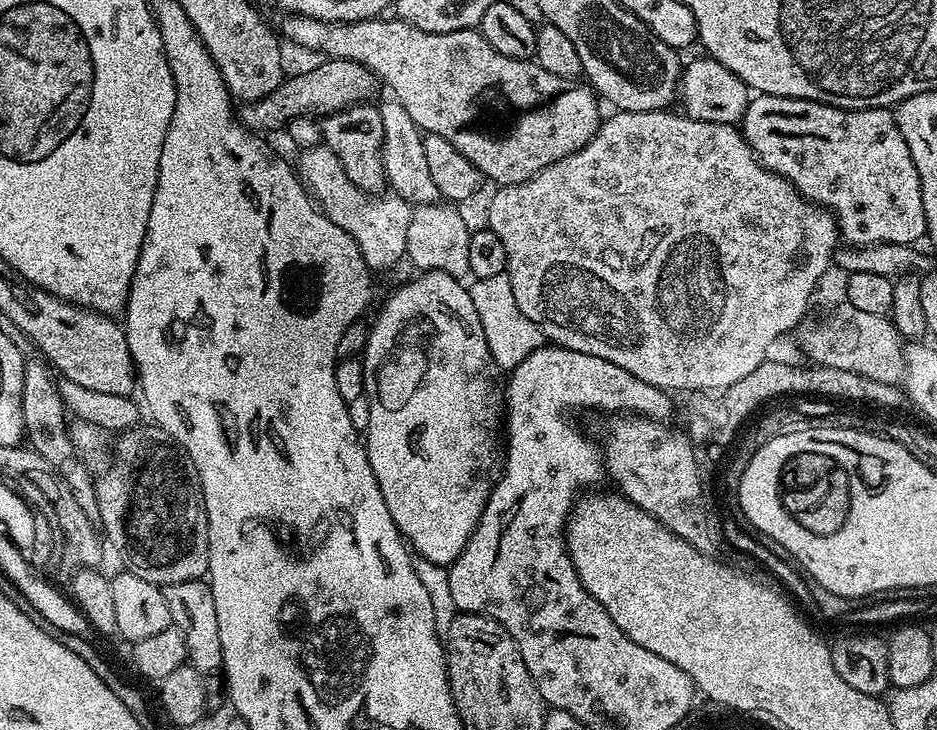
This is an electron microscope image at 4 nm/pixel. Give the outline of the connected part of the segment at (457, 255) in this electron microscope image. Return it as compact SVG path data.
M448 202L421 204L413 207L410 231L406 234L406 260L420 272L445 272L457 278L469 275L470 238L472 232L459 212Z

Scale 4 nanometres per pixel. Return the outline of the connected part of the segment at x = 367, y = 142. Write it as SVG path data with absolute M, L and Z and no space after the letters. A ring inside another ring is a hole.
M365 102L355 104L349 108L343 108L340 112L331 112L330 115L320 120L320 139L329 148L338 154L342 170L346 170L346 176L362 190L367 192L383 193L386 188L383 166L383 126L382 114L375 103Z

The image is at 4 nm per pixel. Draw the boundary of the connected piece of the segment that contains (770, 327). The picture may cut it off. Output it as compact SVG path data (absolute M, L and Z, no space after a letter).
M613 111L613 116L601 123L594 138L574 154L546 166L546 170L526 182L497 187L488 204L486 224L498 234L502 246L506 246L507 273L510 286L514 286L518 310L537 324L553 345L594 354L594 358L606 358L606 362L630 370L634 378L642 378L642 382L650 382L650 386L669 393L700 394L710 388L729 388L734 382L742 382L750 370L758 370L759 364L769 359L772 343L807 314L816 283L828 267L833 267L838 229L836 217L827 208L804 199L789 180L760 165L760 159L744 141L739 127L691 120L687 114L677 112Z

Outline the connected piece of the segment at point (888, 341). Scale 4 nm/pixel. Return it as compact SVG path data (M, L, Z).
M841 302L801 334L800 344L816 366L837 367L886 384L903 381L905 345L888 316L865 314L853 304Z

